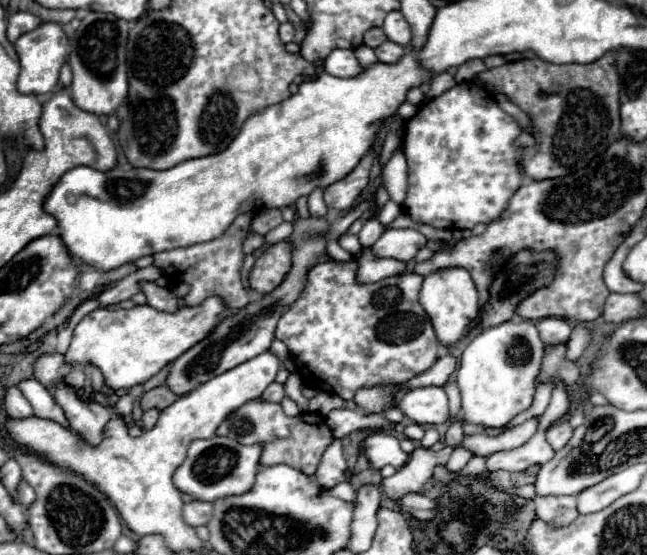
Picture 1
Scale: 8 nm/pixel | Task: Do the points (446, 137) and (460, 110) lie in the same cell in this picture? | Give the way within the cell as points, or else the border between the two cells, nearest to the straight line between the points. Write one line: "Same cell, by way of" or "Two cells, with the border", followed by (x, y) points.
Same cell, by way of (463, 124)

